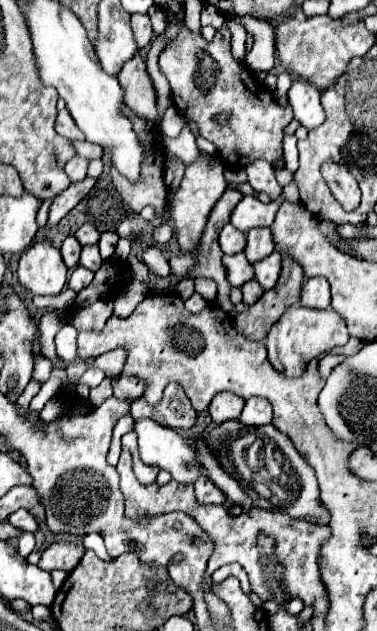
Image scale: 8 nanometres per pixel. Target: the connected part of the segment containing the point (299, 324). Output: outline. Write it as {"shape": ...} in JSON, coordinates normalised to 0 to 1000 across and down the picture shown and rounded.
{"shape":[[[782,482],[777,488],[767,488],[767,494],[756,494],[756,501],[745,501],[735,513],[724,513],[724,520],[703,536],[703,552],[708,552],[714,574],[735,590],[745,590],[761,599],[788,599],[809,590],[809,580],[830,567],[867,561],[894,548],[915,548],[920,539],[926,529],[915,510],[905,507],[905,501],[894,501],[894,494],[883,494],[878,488],[820,491]]]}

